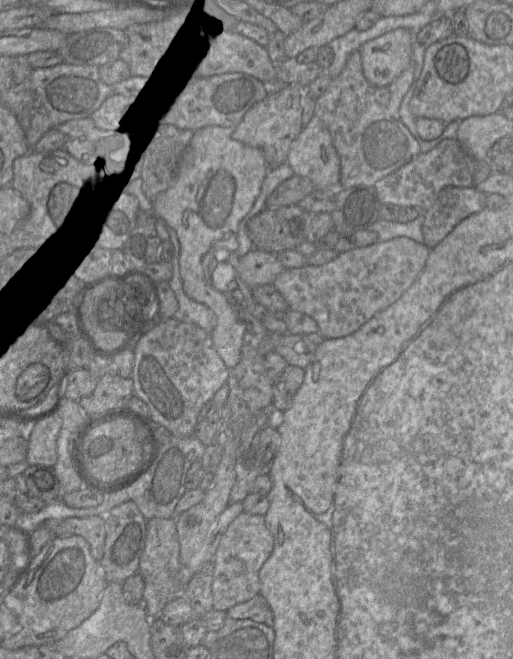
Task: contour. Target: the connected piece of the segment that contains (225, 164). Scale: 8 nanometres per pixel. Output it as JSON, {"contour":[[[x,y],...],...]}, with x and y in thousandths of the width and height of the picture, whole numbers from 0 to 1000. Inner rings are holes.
{"contour":[[[402,191],[380,197],[355,232],[345,258],[329,284],[296,303],[296,323],[341,349],[351,369],[349,407],[359,443],[376,455],[396,460],[421,478],[421,493],[411,504],[415,524],[439,555],[454,560],[470,545],[478,493],[462,480],[441,446],[417,437],[409,417],[417,396],[441,395],[442,384],[464,378],[462,354],[468,335],[491,316],[522,261],[509,226],[481,222],[452,211],[454,194]]]}

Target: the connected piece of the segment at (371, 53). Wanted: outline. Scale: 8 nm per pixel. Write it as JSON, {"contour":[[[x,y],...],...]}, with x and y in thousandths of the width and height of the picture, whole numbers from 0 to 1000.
{"contour":[[[776,42],[713,62],[700,76],[715,123],[750,132],[776,118],[803,96],[807,61],[801,47]]]}

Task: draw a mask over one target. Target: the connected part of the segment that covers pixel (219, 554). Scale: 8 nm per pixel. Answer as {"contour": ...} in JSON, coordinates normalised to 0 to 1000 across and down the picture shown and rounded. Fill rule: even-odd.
{"contour":[[[474,775],[433,812],[417,842],[415,924],[444,927],[507,901],[507,866],[534,833],[534,816],[517,783]]]}

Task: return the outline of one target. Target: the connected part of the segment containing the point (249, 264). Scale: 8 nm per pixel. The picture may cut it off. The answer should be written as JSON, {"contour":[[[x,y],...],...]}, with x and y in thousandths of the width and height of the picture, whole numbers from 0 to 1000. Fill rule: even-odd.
{"contour":[[[493,376],[462,396],[466,420],[489,437],[530,431],[556,410],[540,385]]]}

